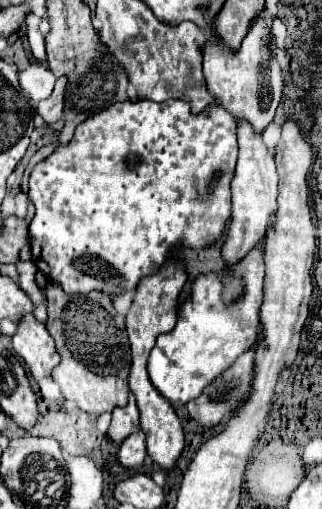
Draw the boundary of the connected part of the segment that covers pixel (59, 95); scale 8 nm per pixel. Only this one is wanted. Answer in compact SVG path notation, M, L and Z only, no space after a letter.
M61 76L61 78L57 80L57 84L55 84L55 90L53 90L51 98L39 102L39 106L37 106L37 112L43 116L43 120L45 120L47 124L53 124L53 122L57 122L57 120L63 116L65 86L67 86L67 78Z

